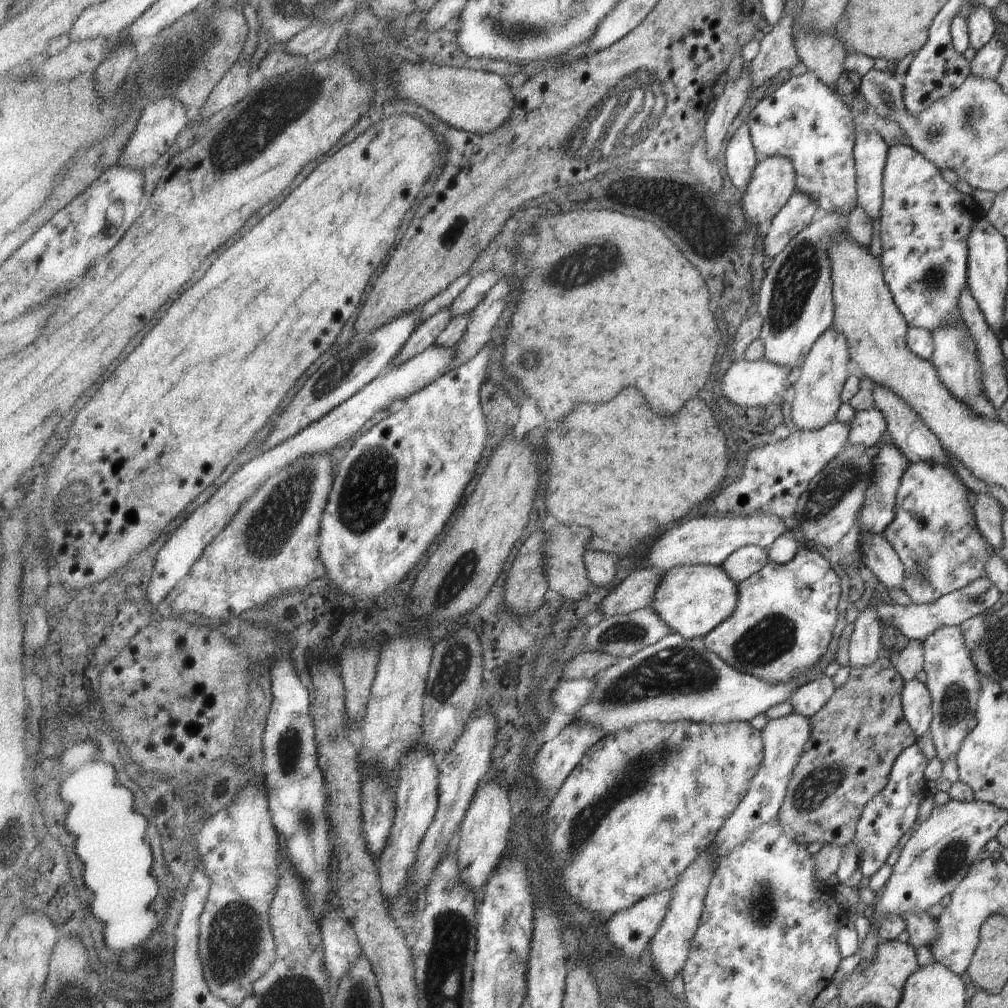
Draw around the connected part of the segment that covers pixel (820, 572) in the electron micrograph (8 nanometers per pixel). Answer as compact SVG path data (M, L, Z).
M801 546L787 564L769 562L763 570L750 576L749 580L738 583L738 588L740 595L736 611L704 636L707 648L741 672L773 683L786 683L805 672L805 669L813 668L831 640L837 614L835 606L839 598L839 580L829 568L827 560L821 558L817 551Z

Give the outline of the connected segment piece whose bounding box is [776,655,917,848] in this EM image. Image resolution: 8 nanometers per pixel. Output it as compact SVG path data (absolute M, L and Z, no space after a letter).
M880 655L877 657L877 660L874 660L873 664L870 664L869 666L849 666L849 675L846 682L833 691L829 700L827 700L815 714L808 717L809 724L811 724L810 738L804 744L804 750L801 751L800 758L798 759L796 766L793 767L792 776L788 782L786 794L776 818L781 826L783 826L783 830L788 831L797 842L804 842L805 845L817 842L817 844L837 845L841 848L851 842L857 819L859 818L865 803L870 798L873 798L875 794L883 790L883 787L887 784L887 779L894 760L901 754L902 750L915 744L915 741L917 740L903 716L903 709L900 703L900 690L902 689L903 684L902 678L897 674L897 671L893 668L890 660L884 655Z

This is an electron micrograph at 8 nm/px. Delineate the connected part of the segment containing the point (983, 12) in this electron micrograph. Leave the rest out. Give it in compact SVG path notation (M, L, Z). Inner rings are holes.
M977 3L967 6L964 16L968 26L968 46L977 52L996 32L992 13L985 5Z

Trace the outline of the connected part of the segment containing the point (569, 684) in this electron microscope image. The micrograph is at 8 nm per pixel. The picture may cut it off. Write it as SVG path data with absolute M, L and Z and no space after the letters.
M581 679L559 681L551 693L551 702L555 711L574 714L591 700L597 680Z

